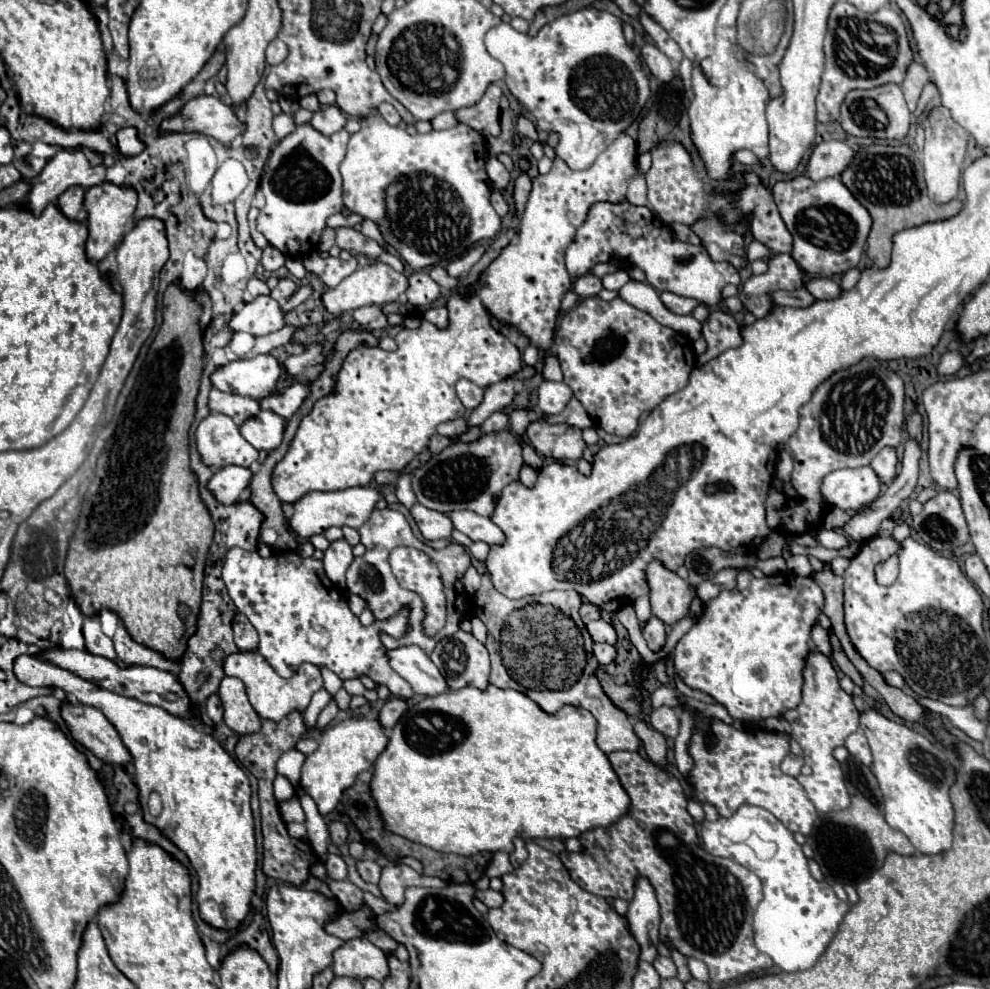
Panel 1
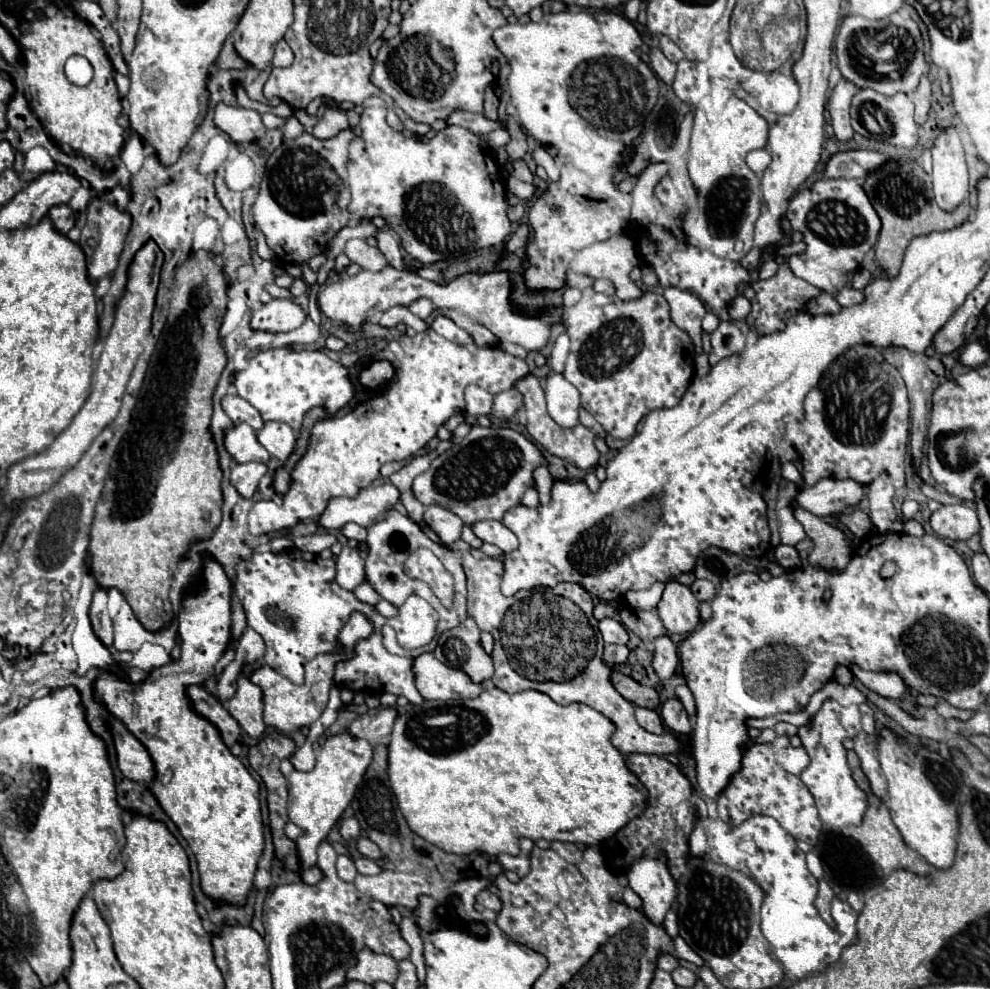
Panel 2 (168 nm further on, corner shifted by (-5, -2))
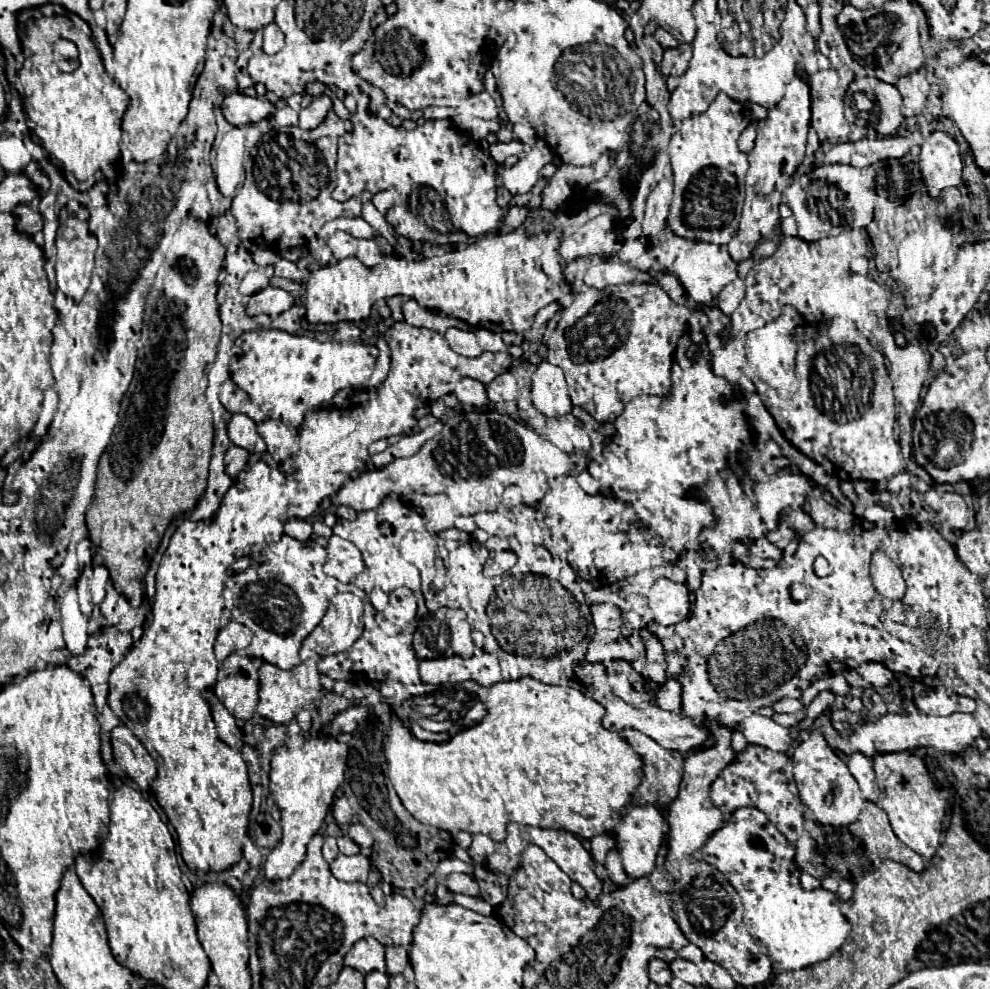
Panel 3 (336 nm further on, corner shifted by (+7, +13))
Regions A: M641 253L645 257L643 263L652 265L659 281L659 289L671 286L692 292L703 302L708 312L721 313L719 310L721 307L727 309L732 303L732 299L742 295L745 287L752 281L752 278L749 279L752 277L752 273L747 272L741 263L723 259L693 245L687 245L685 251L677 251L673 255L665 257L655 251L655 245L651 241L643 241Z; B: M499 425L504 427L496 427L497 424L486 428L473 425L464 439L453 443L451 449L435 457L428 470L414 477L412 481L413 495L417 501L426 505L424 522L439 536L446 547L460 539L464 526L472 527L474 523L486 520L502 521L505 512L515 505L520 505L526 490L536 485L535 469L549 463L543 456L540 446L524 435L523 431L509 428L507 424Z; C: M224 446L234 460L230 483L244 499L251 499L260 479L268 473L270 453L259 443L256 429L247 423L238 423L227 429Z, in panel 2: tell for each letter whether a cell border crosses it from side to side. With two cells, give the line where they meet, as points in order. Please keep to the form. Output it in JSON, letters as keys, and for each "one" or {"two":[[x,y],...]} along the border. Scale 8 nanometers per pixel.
{"A":"one","B":{"two":[[426,506],[428,504],[444,506],[451,510],[465,525]]},"C":{"two":[[234,462],[257,461],[266,464]]}}

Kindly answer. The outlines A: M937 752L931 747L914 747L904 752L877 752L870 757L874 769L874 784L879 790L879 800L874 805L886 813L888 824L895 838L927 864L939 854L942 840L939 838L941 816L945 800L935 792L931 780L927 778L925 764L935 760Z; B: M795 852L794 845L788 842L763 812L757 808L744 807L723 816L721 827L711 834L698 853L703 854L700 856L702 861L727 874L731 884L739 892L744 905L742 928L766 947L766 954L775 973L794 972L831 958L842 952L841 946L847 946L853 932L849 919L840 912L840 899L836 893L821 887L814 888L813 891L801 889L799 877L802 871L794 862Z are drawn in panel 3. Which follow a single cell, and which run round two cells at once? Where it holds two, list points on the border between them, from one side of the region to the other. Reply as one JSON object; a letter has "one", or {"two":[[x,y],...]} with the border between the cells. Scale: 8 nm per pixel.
{"A":"one","B":"one"}

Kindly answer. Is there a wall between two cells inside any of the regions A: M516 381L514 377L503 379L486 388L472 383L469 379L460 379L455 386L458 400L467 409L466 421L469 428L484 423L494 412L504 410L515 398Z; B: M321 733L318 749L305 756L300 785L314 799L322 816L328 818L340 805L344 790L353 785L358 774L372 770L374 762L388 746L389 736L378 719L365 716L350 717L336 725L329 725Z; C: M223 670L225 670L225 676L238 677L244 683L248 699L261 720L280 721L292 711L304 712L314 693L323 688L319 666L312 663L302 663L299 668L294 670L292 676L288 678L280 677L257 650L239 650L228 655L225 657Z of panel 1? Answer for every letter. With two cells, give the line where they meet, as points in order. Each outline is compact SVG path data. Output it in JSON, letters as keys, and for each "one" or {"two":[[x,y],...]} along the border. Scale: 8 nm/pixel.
{"A":{"two":[[485,388],[481,402],[468,413]]},"B":"one","C":"one"}

